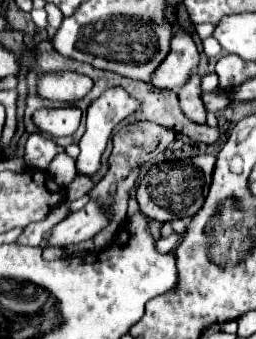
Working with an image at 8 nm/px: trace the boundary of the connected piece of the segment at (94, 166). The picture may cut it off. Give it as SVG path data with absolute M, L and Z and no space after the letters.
M121 87L105 91L99 99L95 99L95 103L89 105L87 129L81 137L81 155L77 159L77 171L81 175L93 175L99 171L101 155L115 125L123 117L129 117L135 109L139 109L139 103L135 103L135 99L131 99Z

